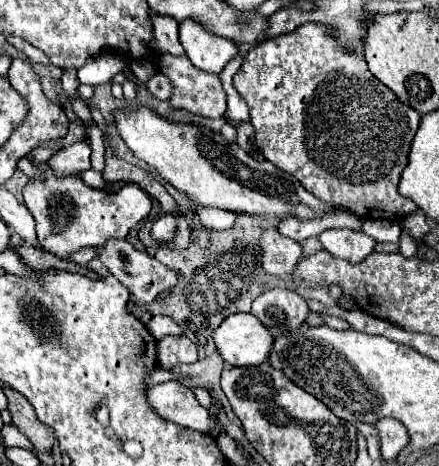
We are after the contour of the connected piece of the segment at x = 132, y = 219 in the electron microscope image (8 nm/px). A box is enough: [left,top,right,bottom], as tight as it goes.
[22,162,152,258]

